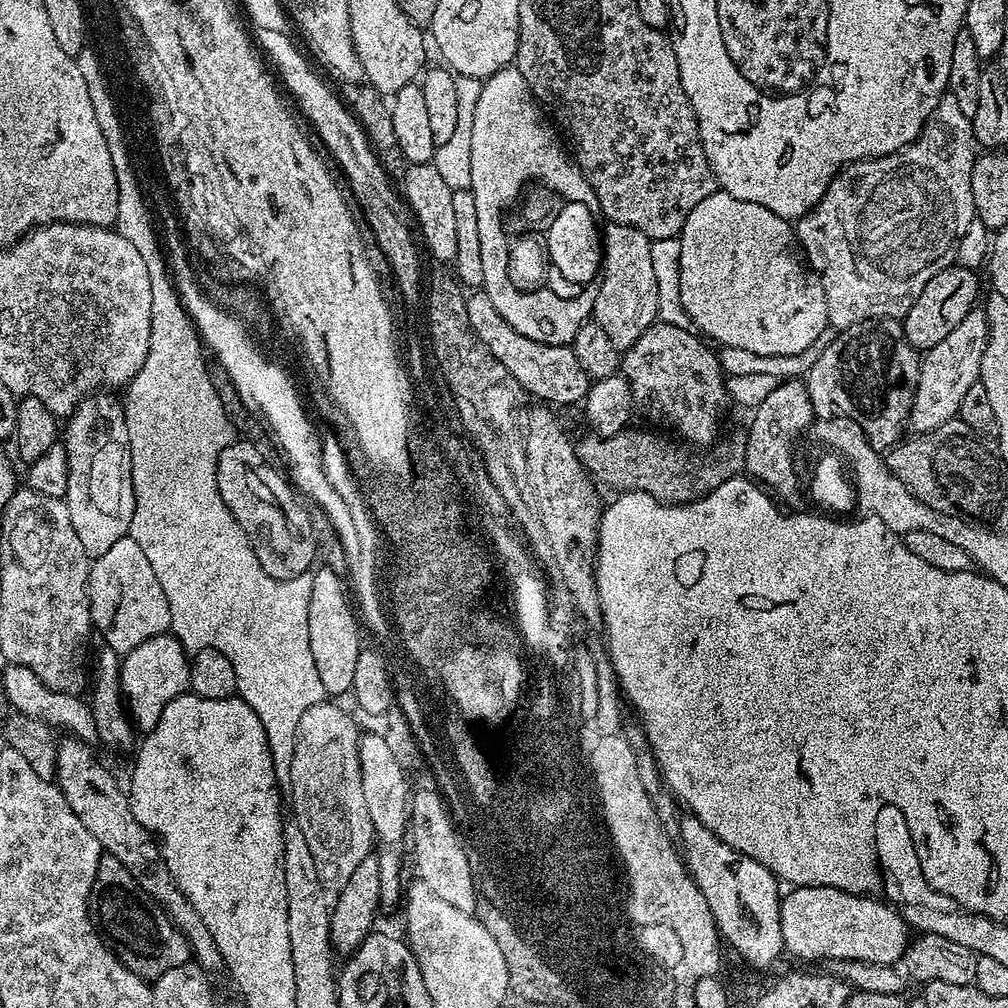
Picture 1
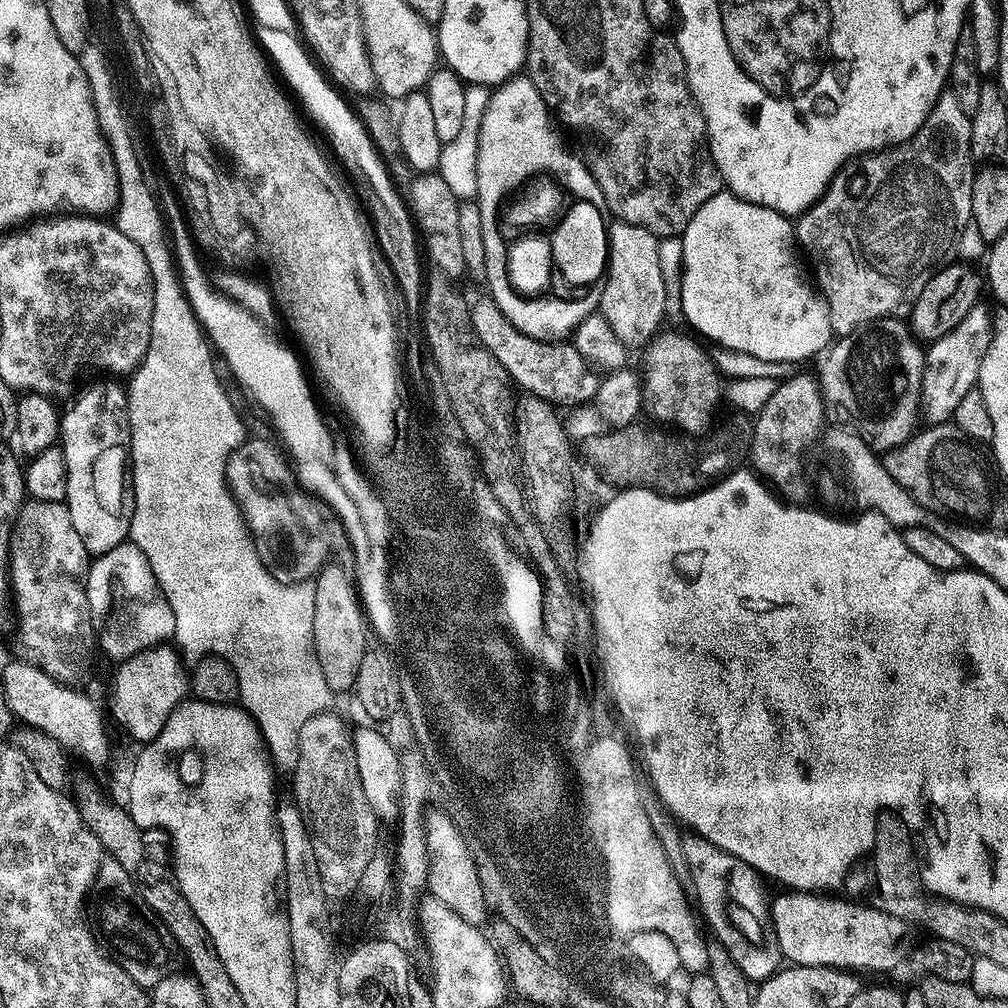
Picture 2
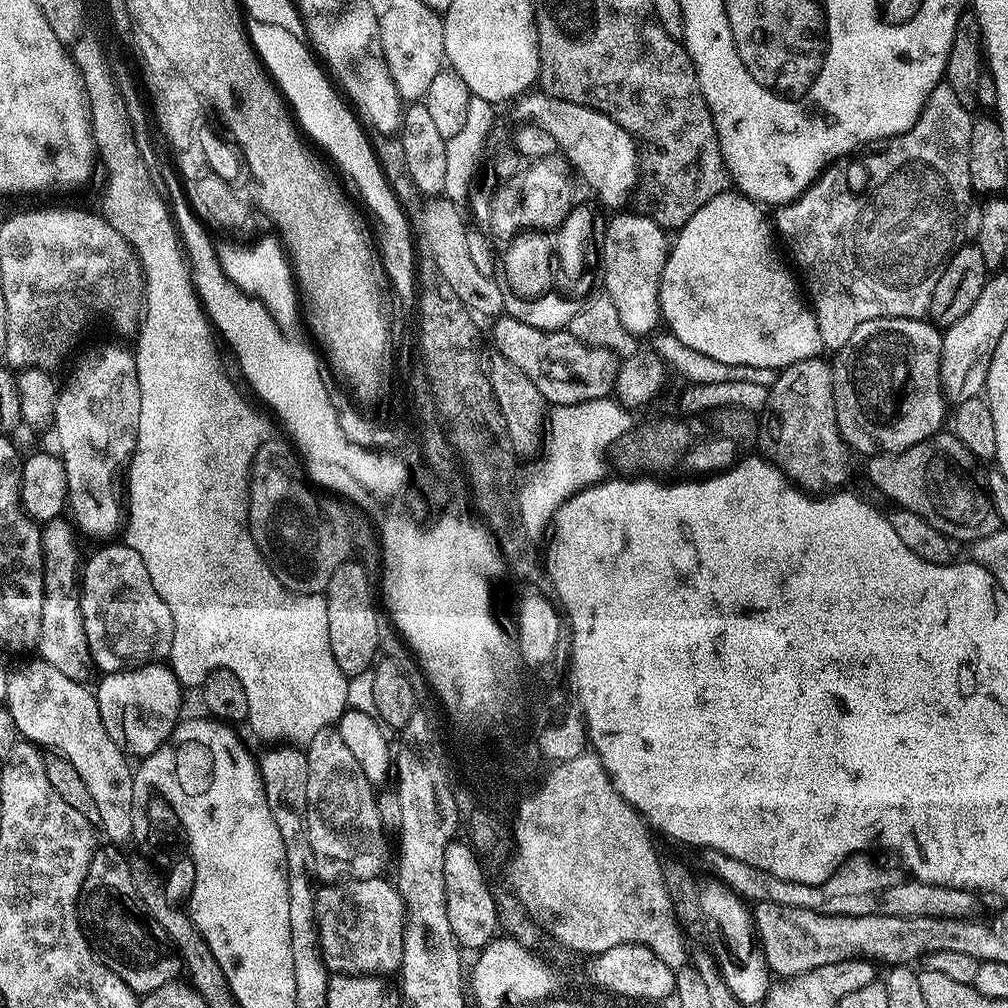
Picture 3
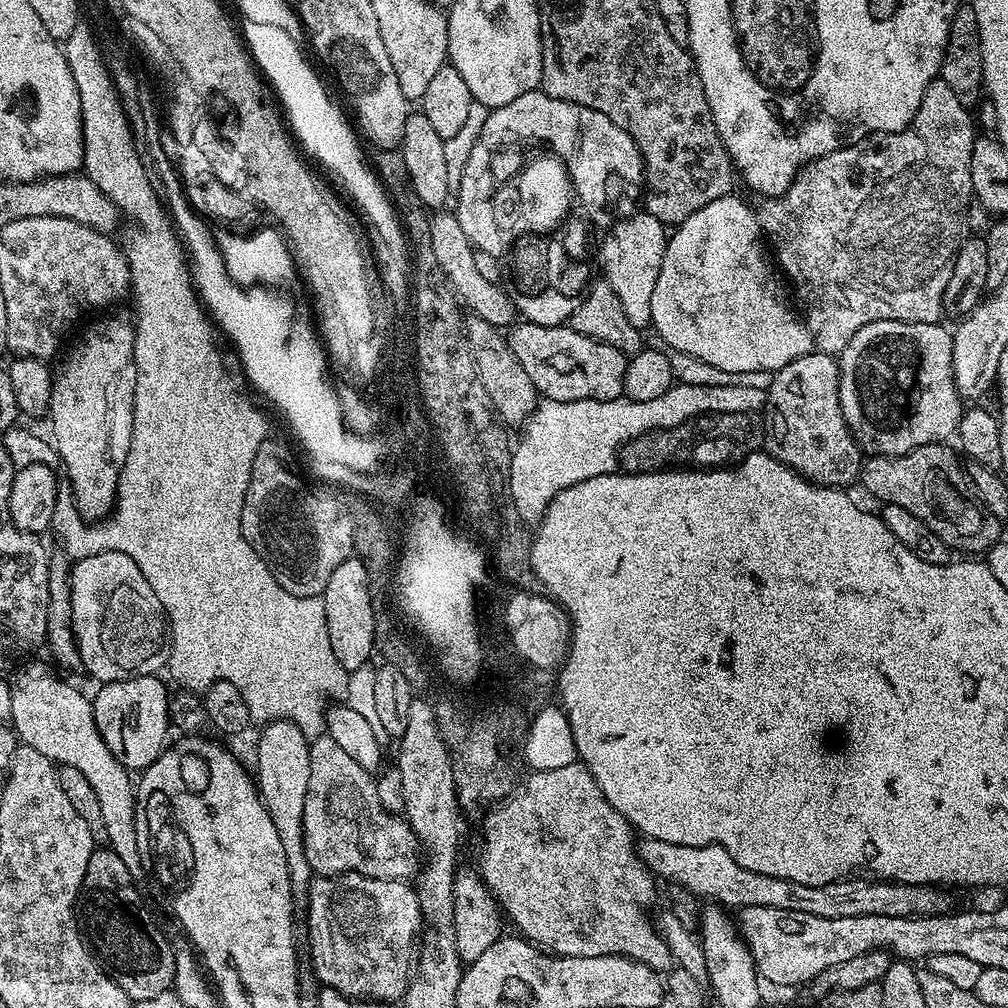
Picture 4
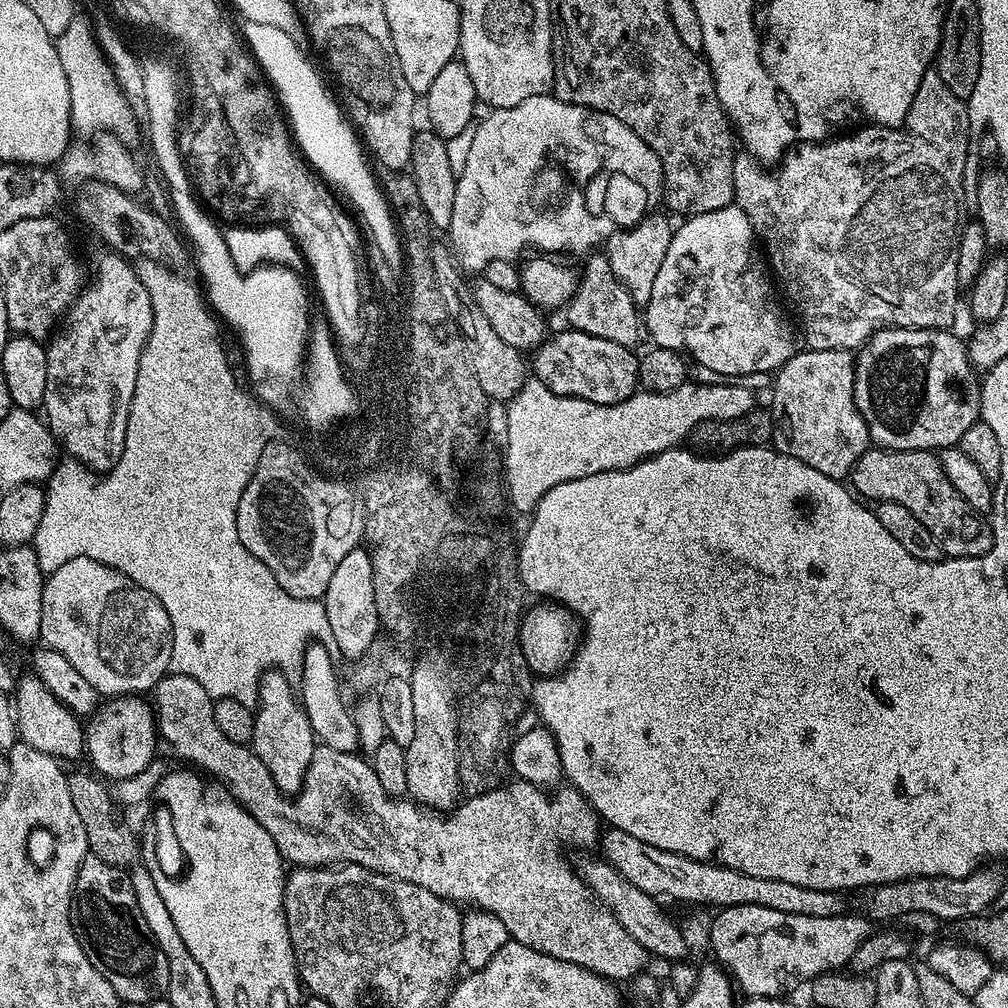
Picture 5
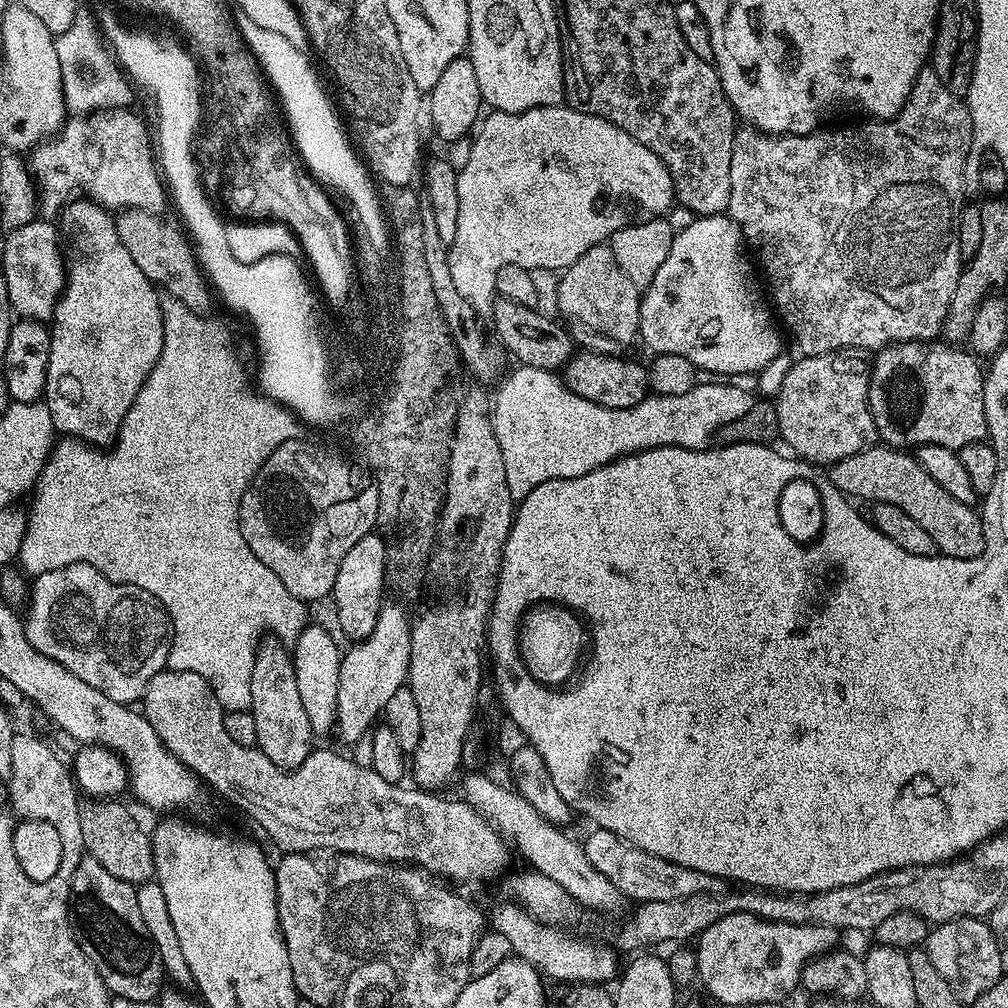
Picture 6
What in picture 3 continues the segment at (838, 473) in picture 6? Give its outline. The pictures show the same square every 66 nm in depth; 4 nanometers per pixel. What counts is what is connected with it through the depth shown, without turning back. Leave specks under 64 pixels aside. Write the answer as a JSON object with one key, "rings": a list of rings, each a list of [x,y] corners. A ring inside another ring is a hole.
{"rings":[[[941,430],[936,433],[936,435],[931,436],[930,438],[926,438],[922,442],[918,442],[914,446],[910,446],[906,450],[902,450],[901,452],[893,452],[891,454],[877,454],[871,459],[867,461],[868,463],[868,478],[869,480],[890,500],[893,500],[893,505],[899,506],[905,512],[913,512],[914,514],[918,514],[922,518],[926,518],[926,522],[930,522],[930,526],[934,526],[939,532],[944,533],[945,536],[949,538],[956,538],[956,535],[959,534],[963,528],[980,528],[983,529],[985,525],[984,523],[988,520],[988,512],[990,516],[990,497],[982,487],[981,481],[980,484],[975,480],[974,477],[968,473],[968,463],[973,463],[974,457],[971,452],[967,448],[966,445],[959,440],[959,438],[948,430]]]}

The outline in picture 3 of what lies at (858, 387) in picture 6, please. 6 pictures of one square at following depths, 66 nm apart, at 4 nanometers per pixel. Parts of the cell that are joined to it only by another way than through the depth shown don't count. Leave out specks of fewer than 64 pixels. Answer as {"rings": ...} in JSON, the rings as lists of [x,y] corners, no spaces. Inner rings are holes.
{"rings":[[[824,358],[799,360],[788,368],[779,369],[779,376],[768,390],[768,405],[759,425],[758,448],[763,459],[779,469],[797,489],[808,494],[820,494],[824,487],[836,490],[848,480],[848,455],[850,449],[840,437],[836,427],[836,403],[832,397],[832,367]]]}

